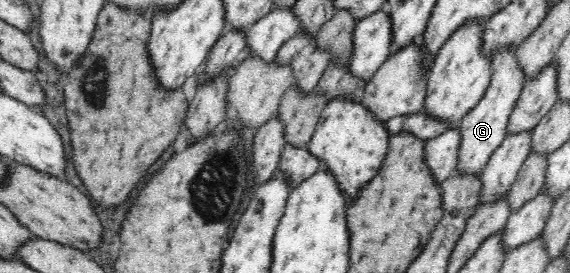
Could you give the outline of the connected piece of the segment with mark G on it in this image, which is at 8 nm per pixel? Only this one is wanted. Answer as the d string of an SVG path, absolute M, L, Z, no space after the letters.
M509 49L494 56L491 66L493 74L489 86L477 106L469 111L468 115L464 116L460 124L461 142L455 171L455 174L459 176L480 178L483 169L489 164L491 155L497 150L498 146L501 146L507 135L510 114L517 104L525 83L525 75L523 75L521 67L517 65L515 52L515 49Z

